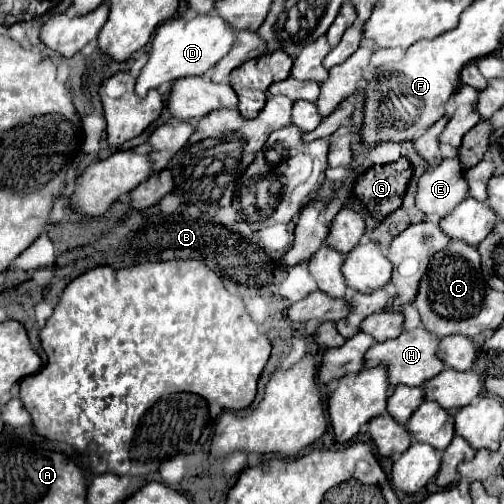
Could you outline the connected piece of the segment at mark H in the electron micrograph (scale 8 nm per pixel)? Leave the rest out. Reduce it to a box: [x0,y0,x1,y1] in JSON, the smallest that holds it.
[365,326,445,386]

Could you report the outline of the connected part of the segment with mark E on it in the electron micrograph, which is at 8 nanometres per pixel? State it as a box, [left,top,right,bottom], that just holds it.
[415,158,467,218]

